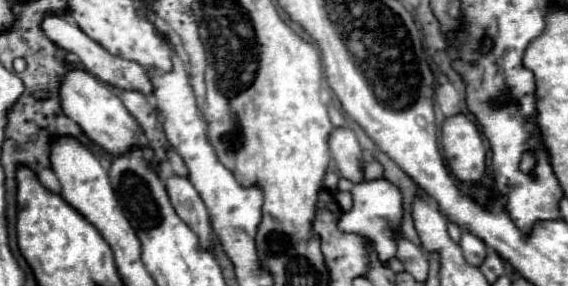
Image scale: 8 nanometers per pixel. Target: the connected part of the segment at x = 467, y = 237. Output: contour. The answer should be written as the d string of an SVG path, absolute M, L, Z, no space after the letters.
M463 232L461 236L461 242L459 246L463 248L463 254L465 254L465 260L473 266L481 266L485 256L487 256L487 246L481 238L477 238L475 234L469 234L469 232Z

